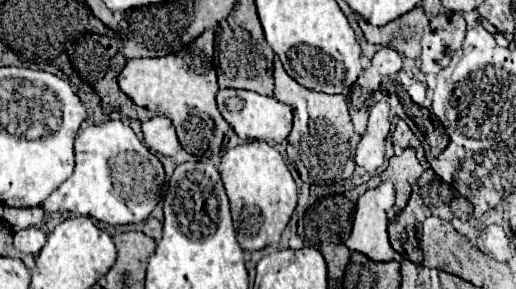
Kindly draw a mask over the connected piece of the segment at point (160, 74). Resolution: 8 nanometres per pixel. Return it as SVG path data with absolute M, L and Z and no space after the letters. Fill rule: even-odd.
M208 29L200 37L196 37L190 45L182 47L178 53L172 53L172 55L166 55L166 57L128 59L126 67L118 75L120 89L136 105L146 107L150 111L156 111L164 117L170 117L170 121L176 127L180 145L184 147L184 151L188 151L190 155L196 155L196 157L210 157L214 153L220 153L222 139L224 139L226 131L230 129L230 125L224 121L224 117L216 109L214 97L216 97L218 85L216 85L216 71L214 71L212 55L214 55L214 31Z

